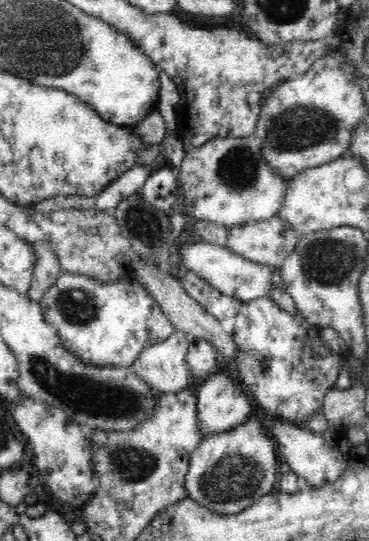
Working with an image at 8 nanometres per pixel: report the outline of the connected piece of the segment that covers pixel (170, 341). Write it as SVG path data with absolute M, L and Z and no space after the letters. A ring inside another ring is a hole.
M175 329L167 340L144 349L131 370L154 392L182 391L190 385L185 360L190 339Z

